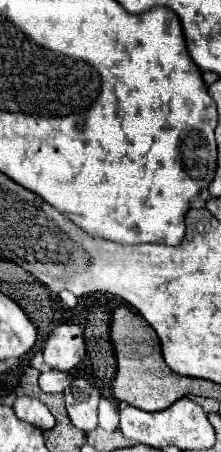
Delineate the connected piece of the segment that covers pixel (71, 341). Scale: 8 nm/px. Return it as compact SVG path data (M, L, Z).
M64 323L64 325L56 327L44 341L42 353L44 353L44 361L52 369L70 371L86 355L84 331L74 323Z

